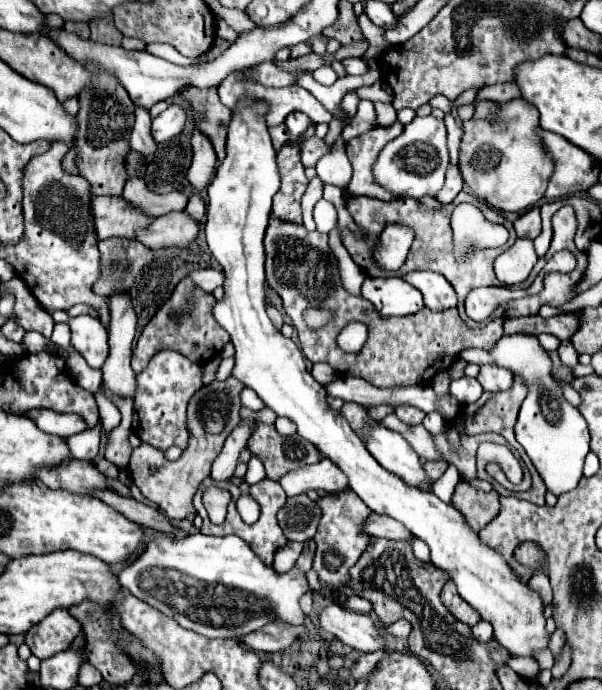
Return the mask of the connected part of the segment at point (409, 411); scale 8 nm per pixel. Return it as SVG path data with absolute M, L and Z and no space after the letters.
M399 405L399 407L395 407L395 413L407 425L419 425L423 421L423 417L425 417L425 413L421 409L411 407L411 405Z

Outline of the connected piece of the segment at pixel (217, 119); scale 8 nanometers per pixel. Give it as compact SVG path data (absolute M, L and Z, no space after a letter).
M185 89L181 93L183 99L193 105L195 125L211 139L217 159L225 159L225 139L227 139L227 125L231 119L231 111L219 101L217 89Z

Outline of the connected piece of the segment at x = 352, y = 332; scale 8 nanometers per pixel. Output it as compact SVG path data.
M351 321L337 337L337 343L347 353L359 353L367 341L367 327L359 321Z

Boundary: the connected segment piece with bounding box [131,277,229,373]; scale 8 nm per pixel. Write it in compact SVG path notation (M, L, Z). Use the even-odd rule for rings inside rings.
M185 277L177 283L173 289L173 295L159 307L159 311L153 315L153 319L143 327L141 337L133 349L131 357L131 367L135 373L141 373L149 359L163 351L163 349L173 349L181 355L185 355L193 363L207 363L211 357L219 355L221 349L229 343L229 333L213 319L213 303L215 297L211 293L205 293L203 289L197 289L195 283Z

